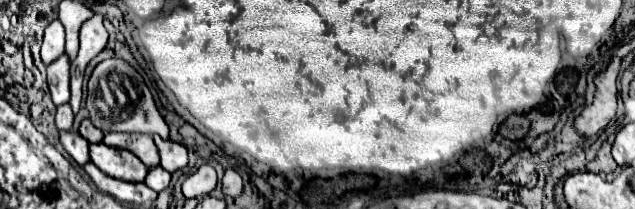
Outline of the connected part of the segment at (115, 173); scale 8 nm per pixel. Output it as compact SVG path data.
M104 143L90 145L90 161L106 175L122 179L122 181L140 183L140 181L144 181L144 177L148 173L144 163L140 163L140 159L136 159L136 155L132 155L130 151L124 151L124 149L108 147Z

